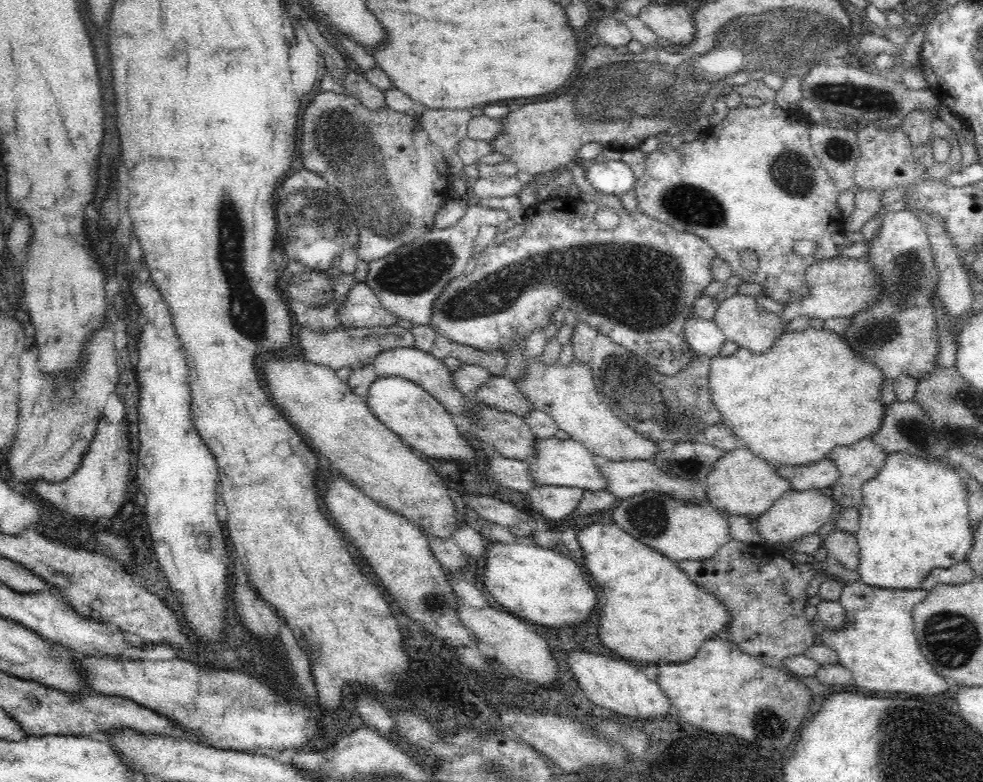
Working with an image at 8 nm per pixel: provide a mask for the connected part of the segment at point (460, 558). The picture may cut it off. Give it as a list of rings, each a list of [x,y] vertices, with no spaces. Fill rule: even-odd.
[[[422,530],[436,559],[447,571],[459,574],[468,566],[468,555],[458,547],[454,537],[438,538]]]

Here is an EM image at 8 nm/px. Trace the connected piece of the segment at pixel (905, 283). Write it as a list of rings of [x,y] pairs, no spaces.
[[[906,209],[888,213],[881,221],[881,226],[877,235],[870,240],[865,240],[865,244],[867,245],[866,258],[869,259],[869,264],[873,266],[871,270],[873,270],[874,273],[876,273],[876,277],[878,277],[878,282],[876,283],[878,283],[878,289],[880,289],[880,292],[878,292],[878,298],[876,298],[876,302],[874,302],[874,304],[864,306],[862,310],[858,310],[858,312],[850,318],[851,323],[847,326],[846,331],[843,335],[840,335],[840,337],[846,341],[846,345],[850,346],[852,353],[854,353],[856,357],[862,357],[862,359],[870,361],[872,365],[876,365],[878,370],[882,371],[882,384],[887,380],[893,381],[902,375],[914,377],[916,380],[924,378],[924,375],[932,372],[936,368],[939,351],[939,336],[934,308],[934,294],[937,290],[937,282],[939,281],[939,271],[934,263],[933,250],[931,249],[929,236],[927,235],[927,227],[918,221],[918,217],[914,217],[914,215]]]

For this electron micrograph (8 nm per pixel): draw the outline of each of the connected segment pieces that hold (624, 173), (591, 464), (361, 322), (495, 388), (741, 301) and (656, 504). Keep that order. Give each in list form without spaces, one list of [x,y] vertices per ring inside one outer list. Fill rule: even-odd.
[[[606,159],[602,163],[587,163],[585,176],[596,191],[606,195],[624,194],[633,188],[637,176],[624,161]]]
[[[554,436],[536,437],[532,457],[524,462],[529,464],[529,476],[537,486],[566,486],[594,491],[607,488],[605,478],[597,468],[597,459],[598,457],[588,451],[582,443],[574,439],[561,440]]]
[[[357,280],[348,290],[342,306],[336,310],[336,319],[346,328],[372,328],[392,326],[398,320],[390,311],[380,305],[380,299],[372,293],[366,283]]]
[[[491,375],[474,393],[479,402],[519,417],[533,410],[526,395],[509,377]]]
[[[744,294],[726,297],[716,308],[713,321],[716,327],[724,333],[726,341],[732,341],[738,348],[744,347],[754,354],[762,354],[770,350],[774,340],[784,333],[786,324],[778,315],[758,308],[754,296]]]
[[[647,491],[618,500],[612,506],[611,516],[614,524],[624,533],[673,561],[701,561],[710,558],[723,544],[733,540],[725,517],[707,501],[686,503],[670,495]]]

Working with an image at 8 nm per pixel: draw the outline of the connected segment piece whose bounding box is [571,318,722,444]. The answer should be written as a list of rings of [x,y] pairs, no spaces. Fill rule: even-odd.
[[[577,318],[572,328],[574,358],[591,366],[597,391],[617,413],[617,417],[639,435],[660,444],[694,440],[704,443],[702,428],[722,423],[720,412],[710,401],[708,393],[711,357],[690,350],[688,366],[668,376],[658,373],[642,357],[616,344],[581,318]]]

